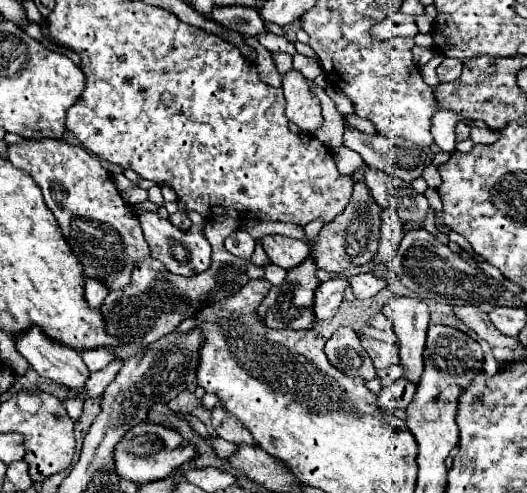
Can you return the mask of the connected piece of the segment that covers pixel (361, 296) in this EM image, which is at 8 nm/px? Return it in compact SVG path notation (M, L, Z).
M366 272L366 274L352 276L350 288L358 300L366 300L366 298L376 296L384 288L384 282L380 278L376 278L372 272Z

